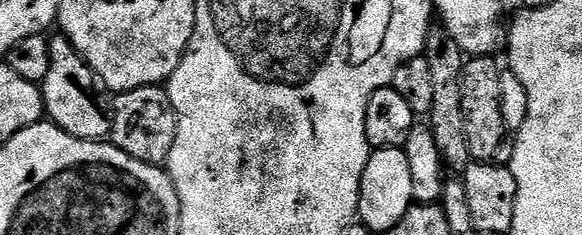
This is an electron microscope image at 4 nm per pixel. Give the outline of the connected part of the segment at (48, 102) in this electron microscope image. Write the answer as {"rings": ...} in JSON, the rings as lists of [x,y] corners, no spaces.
{"rings":[[[55,34],[50,37],[50,41],[51,65],[41,85],[43,107],[50,123],[78,140],[106,141],[111,134],[108,89],[104,88],[99,75],[83,61],[79,51],[68,42],[66,36]]]}

